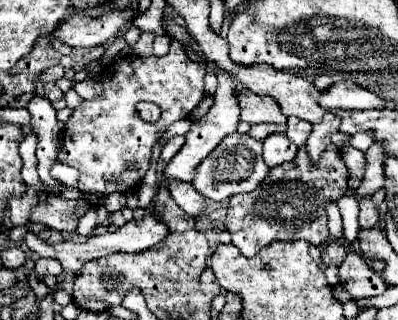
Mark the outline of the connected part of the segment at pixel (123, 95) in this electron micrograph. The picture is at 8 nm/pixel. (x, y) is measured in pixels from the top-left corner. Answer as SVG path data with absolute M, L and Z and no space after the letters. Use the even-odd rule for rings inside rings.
M171 40L171 50L165 56L123 56L107 64L101 72L103 98L85 100L65 122L59 162L79 170L77 188L95 196L107 196L137 186L149 168L153 146L173 122L187 118L205 98L203 78L205 62L189 60L179 40ZM137 102L157 104L161 118L155 124L141 120L135 110ZM131 164L137 168L129 170L127 166Z

